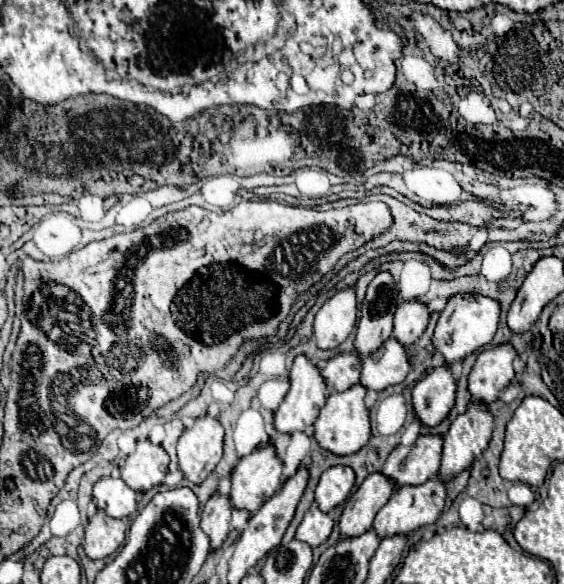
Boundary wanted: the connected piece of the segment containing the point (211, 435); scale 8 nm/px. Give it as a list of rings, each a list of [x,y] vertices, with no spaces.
[[[200,417],[178,441],[178,467],[192,485],[200,485],[222,459],[224,429],[214,417]]]

